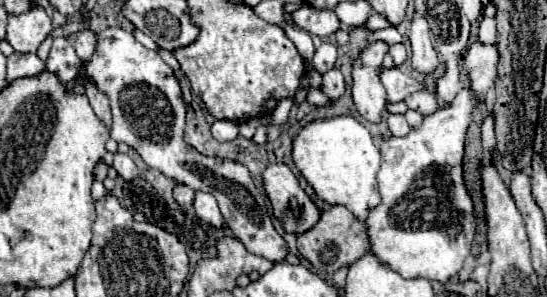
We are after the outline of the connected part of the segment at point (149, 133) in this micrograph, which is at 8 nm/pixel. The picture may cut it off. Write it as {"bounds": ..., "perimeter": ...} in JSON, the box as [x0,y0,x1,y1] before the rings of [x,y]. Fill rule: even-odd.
{"bounds":[82,28,288,262],"perimeter":[[[106,28],[98,34],[98,46],[92,60],[82,68],[86,74],[82,76],[82,82],[92,78],[96,86],[110,98],[114,116],[112,138],[116,142],[126,142],[150,168],[160,170],[164,176],[170,176],[192,190],[214,194],[224,222],[248,252],[270,262],[286,260],[288,244],[276,232],[268,216],[266,202],[260,190],[254,186],[248,168],[238,162],[218,162],[214,158],[202,156],[196,152],[196,148],[184,142],[186,106],[180,84],[172,68],[158,56],[158,52],[144,48],[130,32],[122,28]]]}

